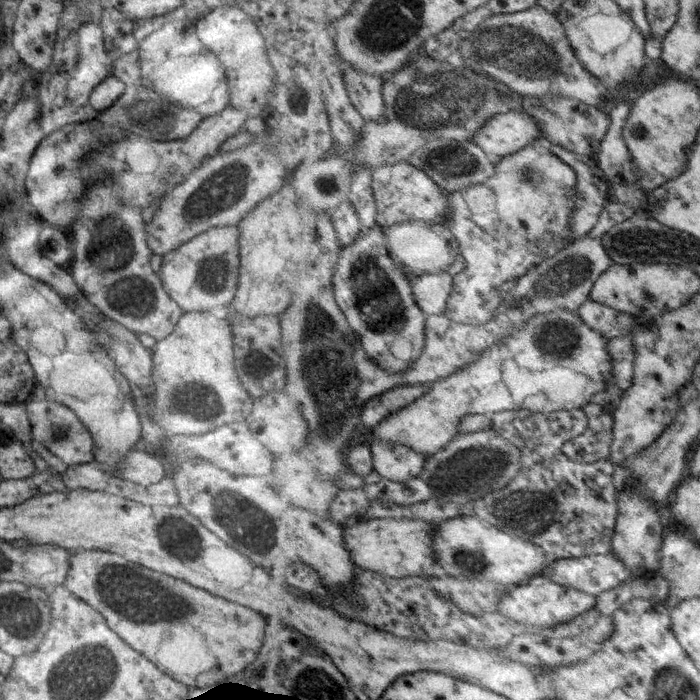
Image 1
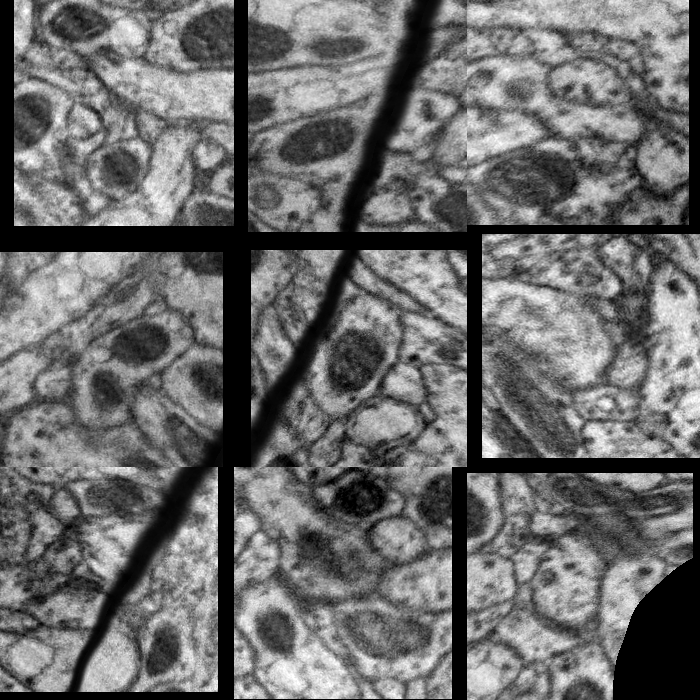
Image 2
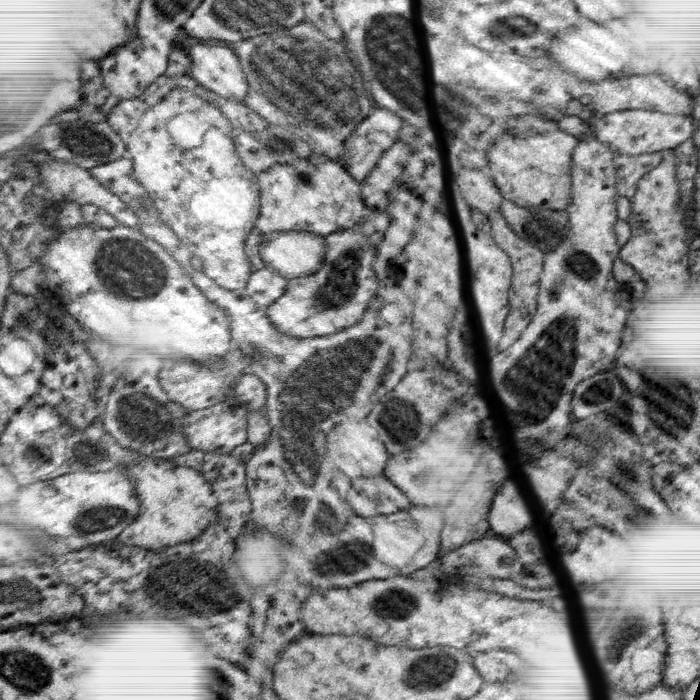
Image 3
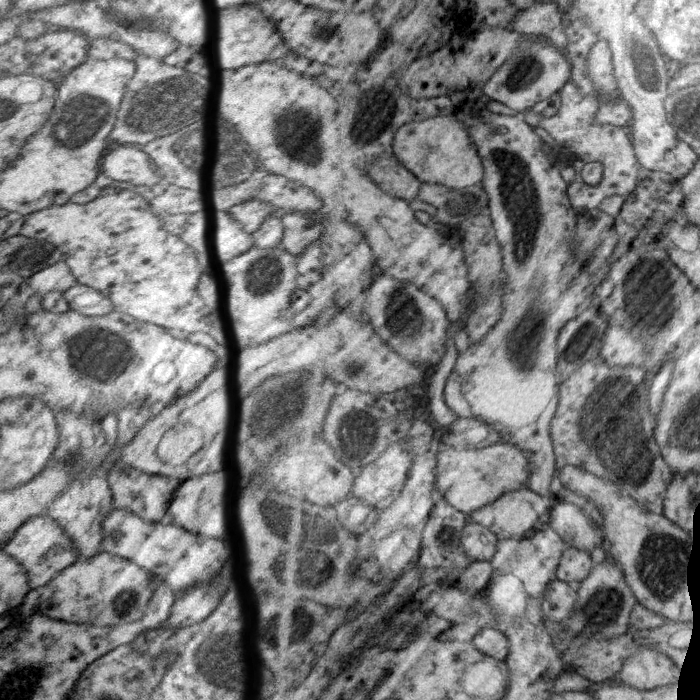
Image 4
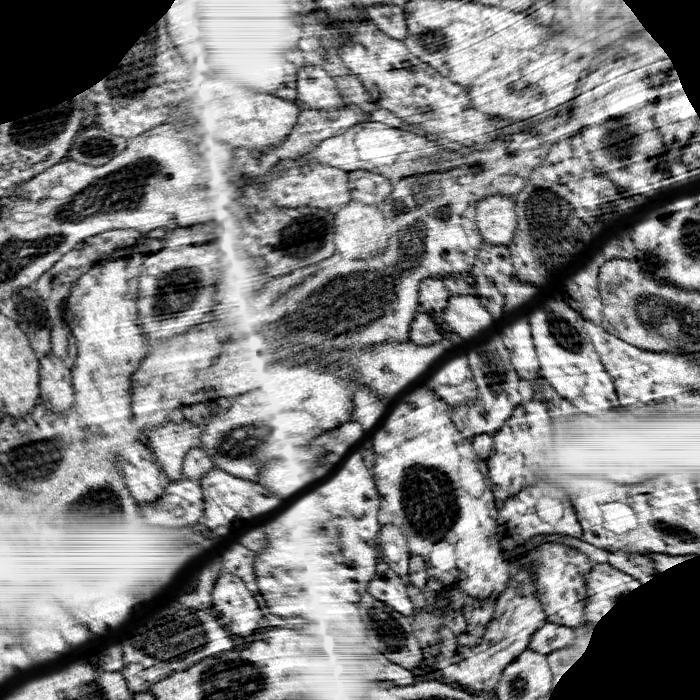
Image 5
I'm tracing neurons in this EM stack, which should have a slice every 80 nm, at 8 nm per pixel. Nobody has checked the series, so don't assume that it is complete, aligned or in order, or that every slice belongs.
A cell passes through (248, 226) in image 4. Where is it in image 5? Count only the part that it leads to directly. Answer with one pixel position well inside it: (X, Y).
(182, 504)

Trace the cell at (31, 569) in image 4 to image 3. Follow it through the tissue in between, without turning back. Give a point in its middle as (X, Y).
(40, 447)

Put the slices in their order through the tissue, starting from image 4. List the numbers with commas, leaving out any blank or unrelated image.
4, 5, 3, 1, 2

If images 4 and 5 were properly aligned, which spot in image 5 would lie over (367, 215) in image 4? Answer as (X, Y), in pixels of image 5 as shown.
(105, 403)

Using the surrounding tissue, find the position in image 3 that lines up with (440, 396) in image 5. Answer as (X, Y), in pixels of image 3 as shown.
(173, 349)

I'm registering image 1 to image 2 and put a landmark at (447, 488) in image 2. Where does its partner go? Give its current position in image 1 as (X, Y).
(524, 190)

